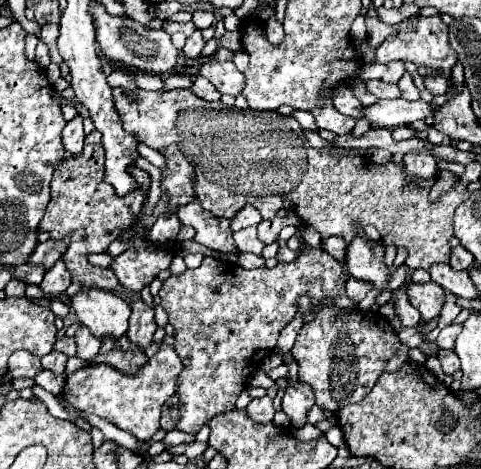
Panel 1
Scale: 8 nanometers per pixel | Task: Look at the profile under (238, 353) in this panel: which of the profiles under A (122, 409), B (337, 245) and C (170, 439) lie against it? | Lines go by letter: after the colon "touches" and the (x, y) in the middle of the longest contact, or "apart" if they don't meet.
A: touches (180, 370)
B: touches (333, 256)
C: touches (184, 431)

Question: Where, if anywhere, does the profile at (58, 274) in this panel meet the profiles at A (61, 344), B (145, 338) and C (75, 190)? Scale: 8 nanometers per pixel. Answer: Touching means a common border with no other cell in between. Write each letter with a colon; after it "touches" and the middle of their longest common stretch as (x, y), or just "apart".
A: apart
B: apart
C: touches (67, 268)

